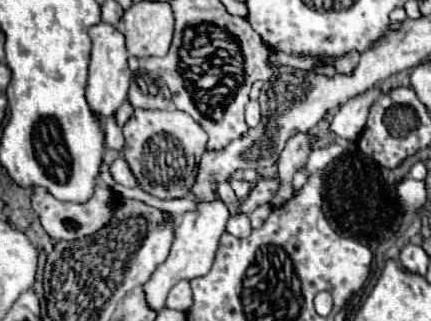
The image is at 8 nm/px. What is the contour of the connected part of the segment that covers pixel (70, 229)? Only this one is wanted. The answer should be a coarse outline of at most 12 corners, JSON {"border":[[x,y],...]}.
{"border":[[97,186],[85,204],[35,188],[31,202],[45,232],[75,240],[113,216],[111,190]]}

